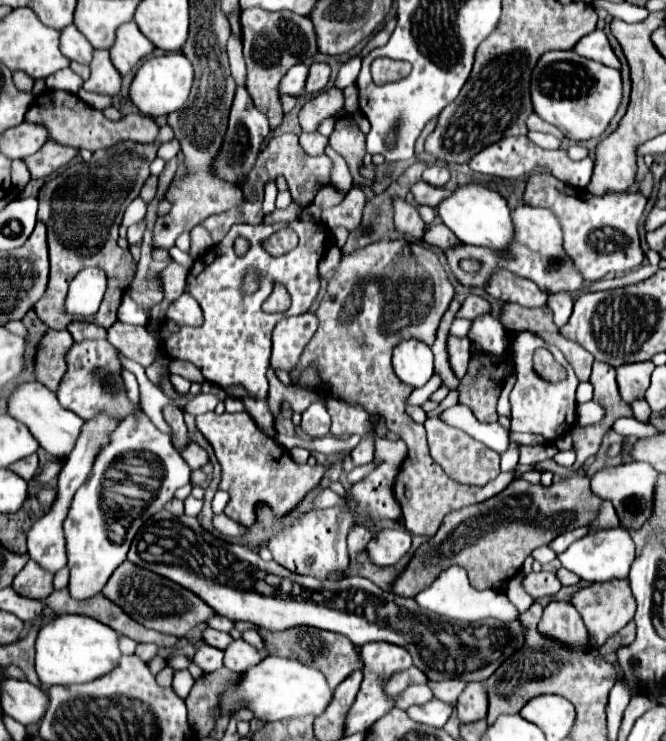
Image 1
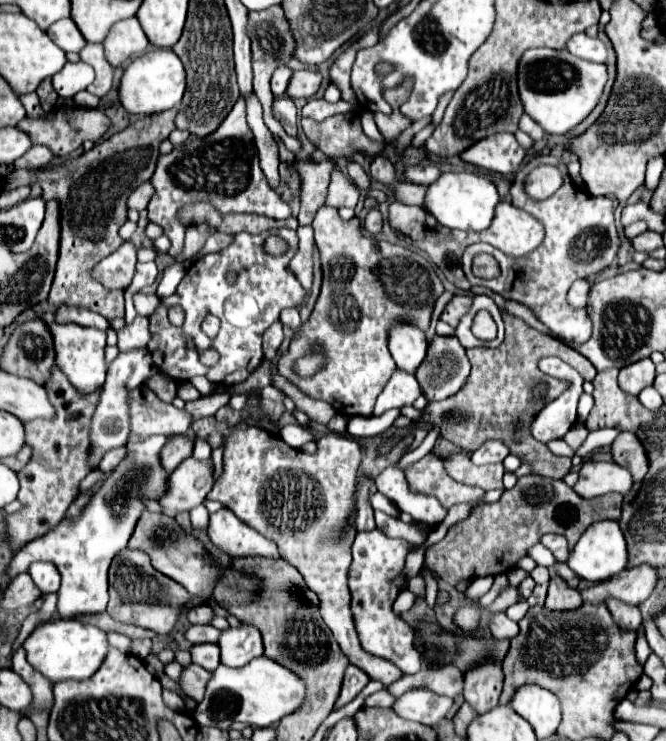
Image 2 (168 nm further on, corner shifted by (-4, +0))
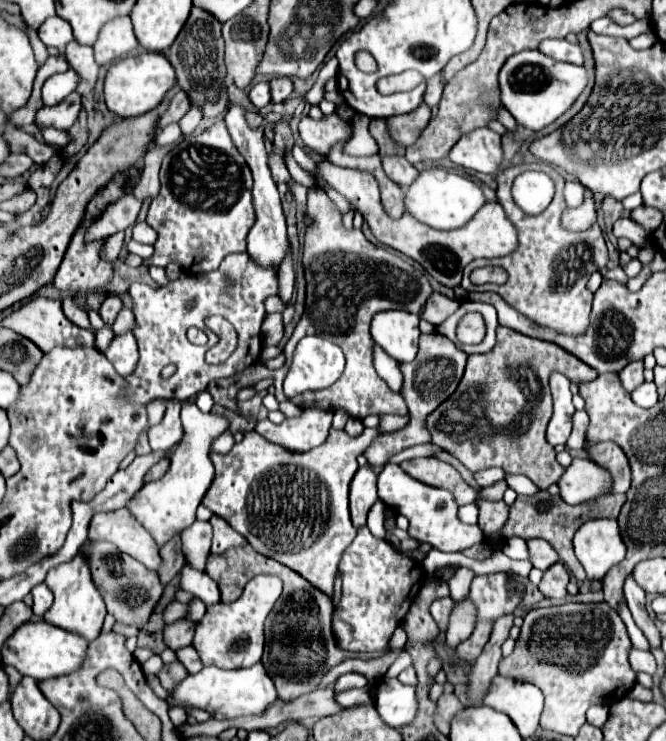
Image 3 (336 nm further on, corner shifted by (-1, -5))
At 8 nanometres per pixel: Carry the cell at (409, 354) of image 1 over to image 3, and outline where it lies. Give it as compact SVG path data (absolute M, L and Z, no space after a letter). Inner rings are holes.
M384 311L374 315L370 333L374 341L398 363L410 363L418 353L418 315Z

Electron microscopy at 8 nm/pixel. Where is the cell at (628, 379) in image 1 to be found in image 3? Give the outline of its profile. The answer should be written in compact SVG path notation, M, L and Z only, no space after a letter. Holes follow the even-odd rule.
M634 361L634 363L628 363L622 371L620 371L620 381L622 381L622 387L632 393L638 385L644 383L644 363L642 361Z

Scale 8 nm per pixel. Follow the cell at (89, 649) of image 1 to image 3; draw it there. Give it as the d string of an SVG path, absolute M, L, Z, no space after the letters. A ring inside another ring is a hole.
M46 621L40 623L24 623L16 629L16 633L4 643L2 647L2 663L14 665L20 675L30 675L38 681L62 677L78 671L84 663L88 649L88 641L82 635L76 635L72 631L48 625Z

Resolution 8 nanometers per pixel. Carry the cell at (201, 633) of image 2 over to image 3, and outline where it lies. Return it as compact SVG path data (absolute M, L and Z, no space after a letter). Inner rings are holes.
M180 619L172 625L166 625L164 629L164 641L170 649L178 651L182 647L192 645L194 641L194 633L196 633L196 623L192 619Z

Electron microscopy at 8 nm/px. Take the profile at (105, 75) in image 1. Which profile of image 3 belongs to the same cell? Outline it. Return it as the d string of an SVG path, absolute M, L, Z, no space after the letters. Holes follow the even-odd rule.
M68 43L66 51L64 51L64 57L68 59L70 67L76 69L82 77L80 81L80 87L78 87L78 93L80 95L92 95L94 87L96 87L96 81L98 81L98 71L100 67L96 65L94 61L94 53L92 53L92 47L84 47L80 43Z

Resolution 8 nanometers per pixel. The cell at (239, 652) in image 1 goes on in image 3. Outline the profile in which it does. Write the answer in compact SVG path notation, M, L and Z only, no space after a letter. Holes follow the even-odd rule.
M256 575L244 589L244 593L234 603L216 603L214 607L208 607L206 615L198 623L198 633L194 635L194 647L198 649L198 655L202 657L204 665L216 665L220 669L240 669L250 667L260 661L262 649L264 649L264 619L270 613L272 605L278 601L282 593L282 581L272 575Z

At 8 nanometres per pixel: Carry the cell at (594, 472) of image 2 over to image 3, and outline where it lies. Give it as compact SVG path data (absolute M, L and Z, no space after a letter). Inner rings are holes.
M574 459L558 485L562 499L578 505L612 493L612 475L592 459Z

